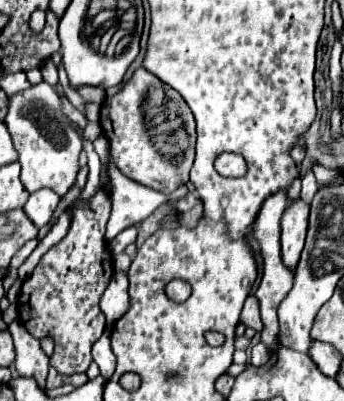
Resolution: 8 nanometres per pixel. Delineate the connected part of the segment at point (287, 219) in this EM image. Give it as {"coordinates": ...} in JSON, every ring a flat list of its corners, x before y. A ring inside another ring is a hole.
{"coordinates":[[301,200,291,202,281,218,281,256,285,268,289,268,291,272,299,262,305,244,307,224,309,224,309,206]]}

